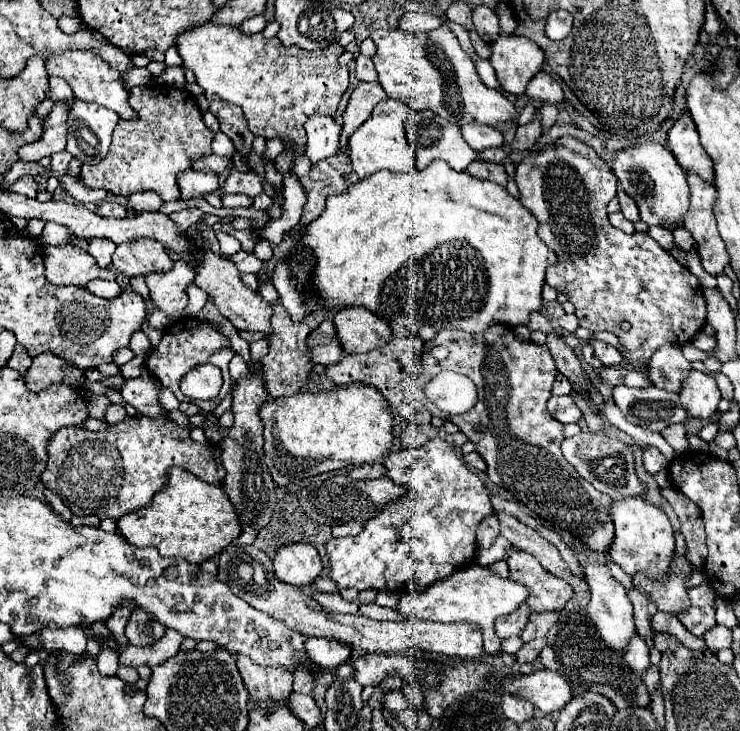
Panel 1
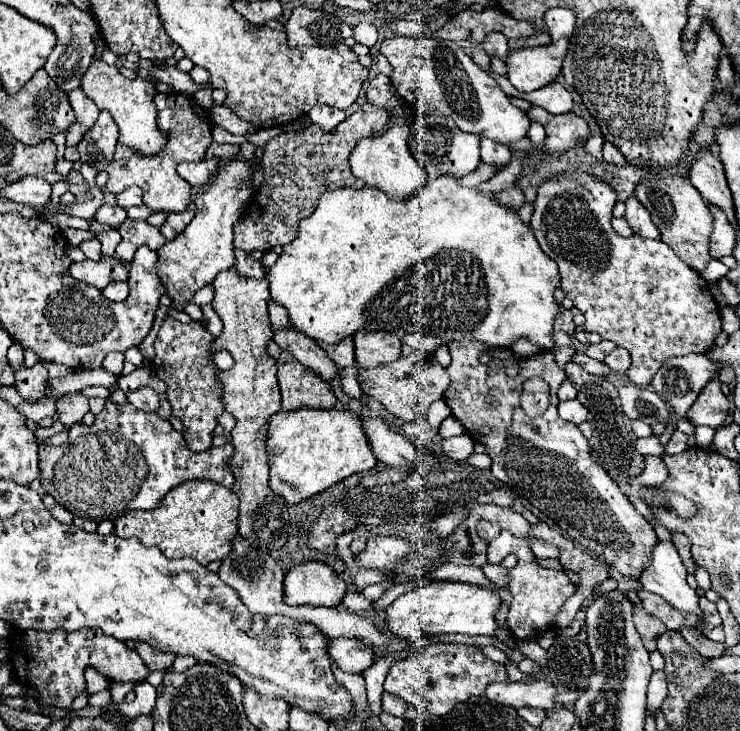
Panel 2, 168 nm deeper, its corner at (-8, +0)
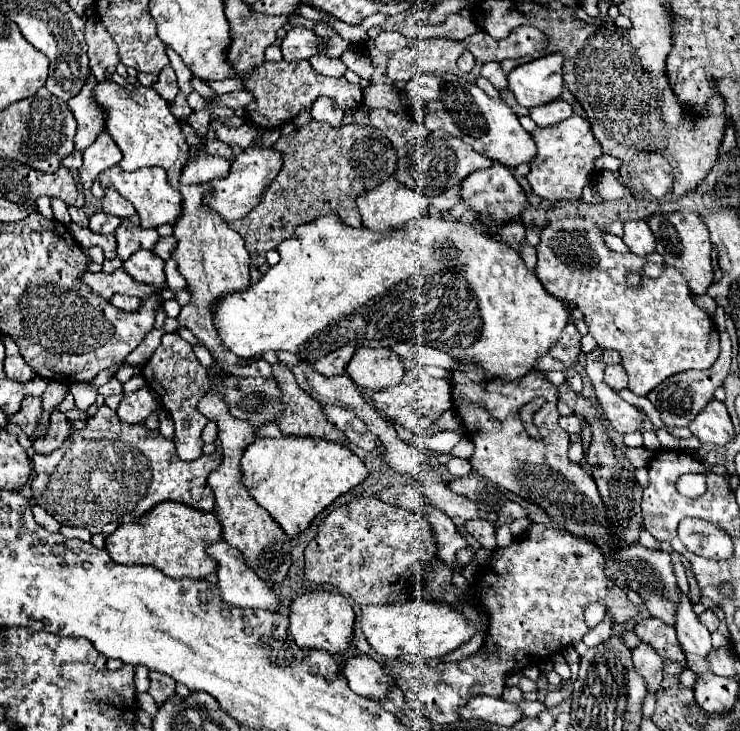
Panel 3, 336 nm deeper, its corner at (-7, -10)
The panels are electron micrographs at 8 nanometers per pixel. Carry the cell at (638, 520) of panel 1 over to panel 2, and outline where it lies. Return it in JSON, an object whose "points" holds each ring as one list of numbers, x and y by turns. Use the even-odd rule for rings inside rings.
{"points":[[659,542,653,548,649,570,645,570,641,576,641,586,643,590,663,596,679,612,697,614,699,622,695,628,701,632,705,616,699,608,699,596,695,590,689,588,685,576,685,566,681,564,681,558,673,542]]}

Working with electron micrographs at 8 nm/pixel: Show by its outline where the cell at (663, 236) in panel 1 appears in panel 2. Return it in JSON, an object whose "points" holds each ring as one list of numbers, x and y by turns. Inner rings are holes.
{"points":[[633,196,633,198,629,198,625,204,627,204,625,220,627,220,627,224,631,226,631,230,633,230,637,236,661,240,661,234,659,234,657,226,653,224,649,212,639,204,639,200,635,200,635,196]]}

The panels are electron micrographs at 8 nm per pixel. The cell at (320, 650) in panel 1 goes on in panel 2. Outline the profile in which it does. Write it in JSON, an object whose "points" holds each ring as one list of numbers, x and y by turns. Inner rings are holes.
{"points":[[355,638,331,640,327,650,329,650,329,656,337,662,337,666,343,672,351,672,351,674,363,674,377,658,367,644]]}

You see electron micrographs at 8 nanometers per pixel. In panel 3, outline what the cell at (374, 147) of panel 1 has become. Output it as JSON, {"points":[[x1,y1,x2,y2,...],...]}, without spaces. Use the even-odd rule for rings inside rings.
{"points":[[394,176,382,180,376,188,358,196,358,210,370,230,388,230,414,218,422,218,430,204,416,190,400,184]]}

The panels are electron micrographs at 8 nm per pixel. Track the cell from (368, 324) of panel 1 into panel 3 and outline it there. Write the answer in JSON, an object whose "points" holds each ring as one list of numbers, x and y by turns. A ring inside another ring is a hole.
{"points":[[356,348,348,368,348,376,356,386,378,390,394,386,402,380,402,362,398,354,390,348]]}

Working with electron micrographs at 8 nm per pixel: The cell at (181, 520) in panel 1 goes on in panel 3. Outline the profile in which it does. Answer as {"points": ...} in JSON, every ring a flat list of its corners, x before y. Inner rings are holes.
{"points":[[162,502,146,512,134,524,122,524,106,538,106,550,118,564,152,564,170,578,206,578,216,572,218,562,206,552,208,546,222,540,222,524,216,510,204,512,180,502]]}

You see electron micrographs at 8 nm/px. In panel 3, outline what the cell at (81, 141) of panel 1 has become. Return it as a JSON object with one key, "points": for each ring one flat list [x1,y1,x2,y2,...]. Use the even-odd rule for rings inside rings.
{"points":[[102,132,94,144,84,150,84,164,78,170,78,178,84,188,90,188,98,174,122,160,122,152,108,132]]}

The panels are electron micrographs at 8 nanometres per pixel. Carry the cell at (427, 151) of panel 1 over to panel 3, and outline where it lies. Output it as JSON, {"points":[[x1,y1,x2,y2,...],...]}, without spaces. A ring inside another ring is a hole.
{"points":[[442,130,430,132,424,138,410,140,402,148,398,148,396,152,398,152,398,168,396,168,398,182,402,182,402,184,406,184,406,186,418,190,420,194,430,196,430,198,440,196,448,188,460,184,474,170,482,170,492,164,490,158,482,156,480,152,476,152,474,148,464,144,462,140,450,136]]}

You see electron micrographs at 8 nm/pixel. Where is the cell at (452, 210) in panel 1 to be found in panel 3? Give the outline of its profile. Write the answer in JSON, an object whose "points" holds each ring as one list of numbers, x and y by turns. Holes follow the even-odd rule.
{"points":[[430,210,426,216,408,222,406,226,400,228,392,228,386,232,374,232,370,228,366,228,364,224,360,228,348,226,344,224,338,214,326,214,320,218,314,218,306,224,300,224,296,228,296,234,290,240,284,240,278,246,278,254,280,254,280,262,276,266,270,266,270,270,260,278,258,284,252,284,248,290,238,292,238,294,230,294,226,298,222,298,216,306,214,306,214,316,216,316,216,326,220,328,220,336,224,340,224,344,240,358,254,358,254,356,262,356,268,350,288,350,294,352,298,358,306,358,308,362,316,362,316,358,326,356,328,352,334,352,346,344,350,346,388,346,392,348,398,342,418,342,418,344,426,344,432,348,438,348,446,354,452,354,456,358,468,360,472,364,478,364,478,370,484,370,486,374,468,374,474,380,486,380,486,378,502,378,502,380,516,380,522,378,524,374,528,374,538,356,546,354,550,350,550,346,558,340,560,332,564,330,566,322,568,322,568,308,562,300,554,298,544,286,542,282,538,282,538,276,534,270,530,270,522,256,518,254,518,250,506,246,504,242,484,234,482,230,478,230,476,224,466,224,458,218,448,218,442,216,436,210]]}

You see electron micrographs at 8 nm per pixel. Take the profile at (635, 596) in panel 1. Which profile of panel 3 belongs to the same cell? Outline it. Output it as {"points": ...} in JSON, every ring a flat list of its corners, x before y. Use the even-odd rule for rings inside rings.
{"points":[[640,642,632,650,632,660,634,660,634,668,646,678,648,692,656,692,662,682,662,666,664,666,658,652,646,642]]}

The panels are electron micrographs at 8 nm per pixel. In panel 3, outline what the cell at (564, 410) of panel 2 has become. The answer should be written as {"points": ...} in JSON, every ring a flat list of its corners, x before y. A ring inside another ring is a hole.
{"points":[[570,414,570,416,562,416,560,418,560,426,568,432,568,434,580,434,582,432,582,422,576,414]]}

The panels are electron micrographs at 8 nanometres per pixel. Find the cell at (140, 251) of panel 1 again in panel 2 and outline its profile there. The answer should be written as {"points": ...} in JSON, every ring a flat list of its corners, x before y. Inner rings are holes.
{"points":[[125,220,119,226,119,232,123,236,121,244,117,246,117,256,123,258,125,262,131,262,137,248,147,244,153,250,159,250,167,240,163,238,163,234,159,232,159,228,147,224,145,220]]}

